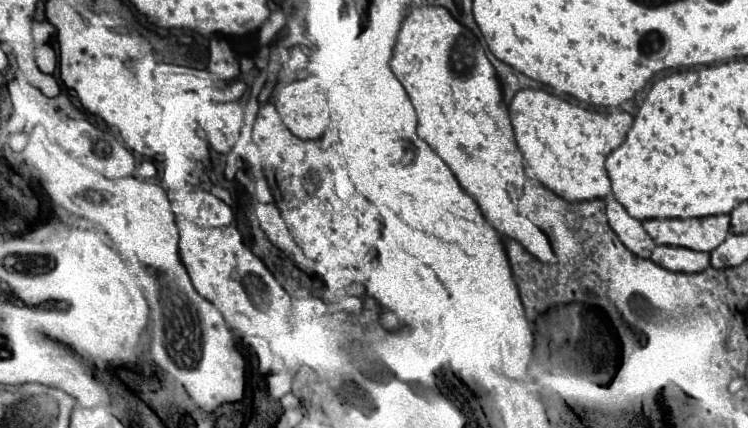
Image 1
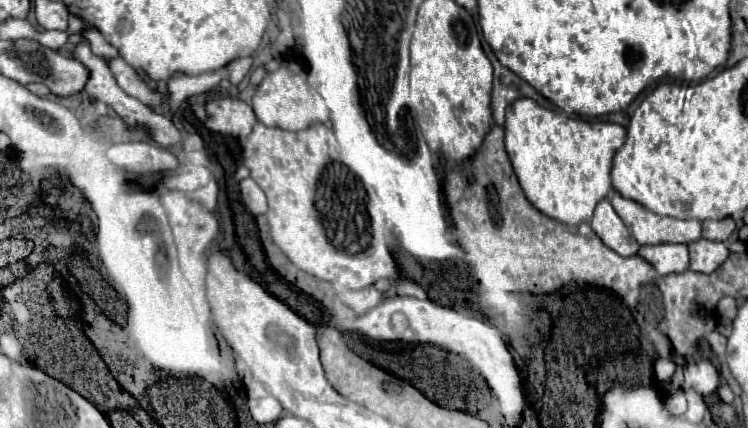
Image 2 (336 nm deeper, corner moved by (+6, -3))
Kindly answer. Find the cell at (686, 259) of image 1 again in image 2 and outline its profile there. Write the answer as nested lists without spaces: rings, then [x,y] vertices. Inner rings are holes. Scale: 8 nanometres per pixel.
[[[671,243],[641,245],[639,255],[647,259],[659,275],[669,275],[669,273],[679,273],[689,269],[687,245],[671,245]]]

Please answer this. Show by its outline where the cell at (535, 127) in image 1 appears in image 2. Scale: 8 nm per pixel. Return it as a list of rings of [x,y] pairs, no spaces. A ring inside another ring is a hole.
[[[525,97],[507,107],[505,151],[519,185],[537,211],[561,223],[589,221],[595,205],[609,197],[613,155],[623,143],[625,129],[617,123],[573,119]]]

